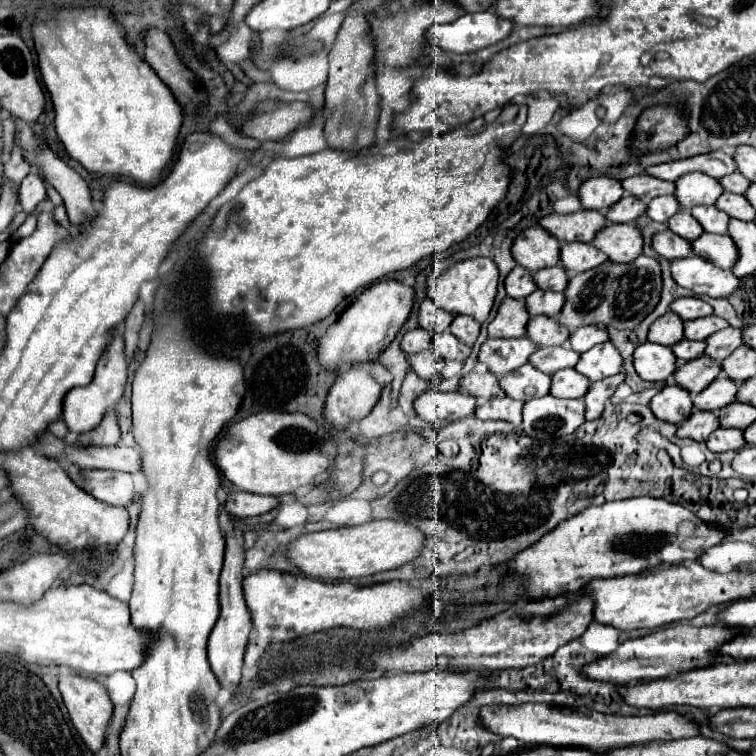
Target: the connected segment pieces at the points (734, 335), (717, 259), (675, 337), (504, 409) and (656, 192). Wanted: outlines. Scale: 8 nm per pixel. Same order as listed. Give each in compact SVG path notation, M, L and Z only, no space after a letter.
M729 326L725 330L719 330L717 334L709 336L705 342L707 342L705 354L711 356L711 358L717 358L717 360L725 360L725 356L729 356L735 348L745 344L741 340L741 330L733 328L733 326Z
M703 234L691 246L697 256L707 258L709 262L725 270L731 270L737 260L737 244L733 244L727 234Z
M667 310L661 318L657 318L653 322L653 326L649 328L649 340L657 342L661 346L673 346L681 338L685 338L683 320L671 310Z
M505 396L489 400L483 406L477 406L475 416L481 420L507 420L515 426L521 426L521 408L521 400L509 400L509 396Z
M639 174L639 176L627 178L621 184L629 194L641 198L643 202L649 202L663 194L673 194L673 188L675 188L675 182L657 180L655 176L649 176L649 174Z

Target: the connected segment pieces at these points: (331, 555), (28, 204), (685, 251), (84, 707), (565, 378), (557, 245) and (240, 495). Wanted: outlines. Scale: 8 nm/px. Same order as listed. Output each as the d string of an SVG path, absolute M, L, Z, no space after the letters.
M373 520L361 526L347 526L335 530L313 532L289 544L289 560L305 574L329 580L363 578L385 570L395 570L415 560L425 548L425 534L403 520Z
M31 172L23 178L21 186L19 186L19 202L21 202L21 208L29 214L41 200L45 198L45 186L43 186L43 180L39 174Z
M669 230L659 232L659 234L653 236L653 248L669 260L689 256L689 242L681 236L677 236L675 232L669 232Z
M61 676L59 678L59 690L63 696L63 702L69 710L69 718L75 726L75 730L79 732L79 736L83 738L83 742L87 744L87 748L91 752L99 752L103 742L105 742L105 728L111 720L113 714L113 704L109 698L107 688L91 678L83 678L83 676Z
M565 368L561 372L553 374L551 394L557 398L583 398L589 390L589 380L581 376L575 368Z
M533 226L523 230L513 242L513 258L531 274L547 266L557 266L561 260L561 242L549 236L545 228Z
M235 492L225 500L225 510L235 518L253 518L271 512L279 506L277 496L259 496L251 492Z

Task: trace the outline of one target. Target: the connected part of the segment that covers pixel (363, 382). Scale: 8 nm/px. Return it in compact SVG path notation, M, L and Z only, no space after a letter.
M373 360L351 364L331 386L325 402L325 418L335 430L345 428L349 420L365 418L381 398L383 384L371 376L373 366Z

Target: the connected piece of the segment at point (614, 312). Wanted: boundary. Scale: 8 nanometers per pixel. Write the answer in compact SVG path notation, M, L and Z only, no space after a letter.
M641 254L629 264L613 264L611 260L607 260L605 264L589 272L581 272L569 280L569 286L565 290L567 300L561 310L559 322L565 324L569 330L575 330L585 324L607 324L633 330L659 304L661 290L663 280L661 264L657 258Z

